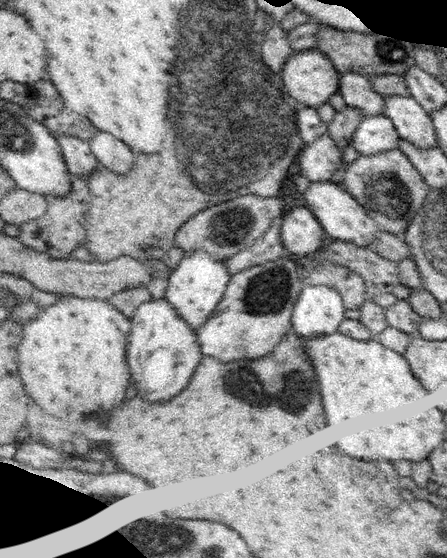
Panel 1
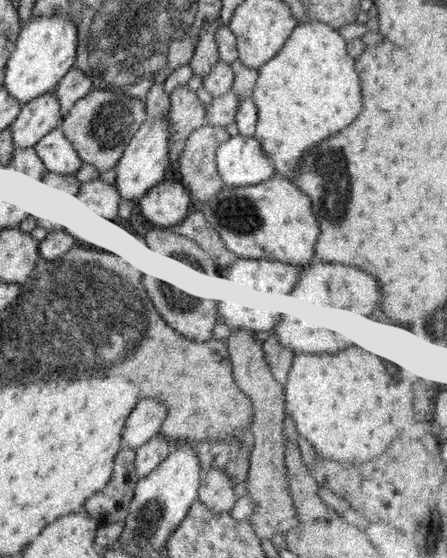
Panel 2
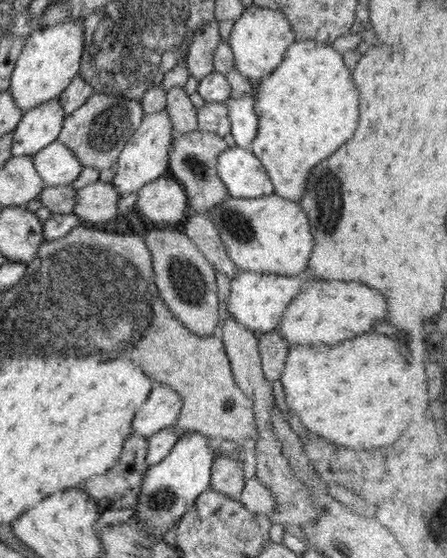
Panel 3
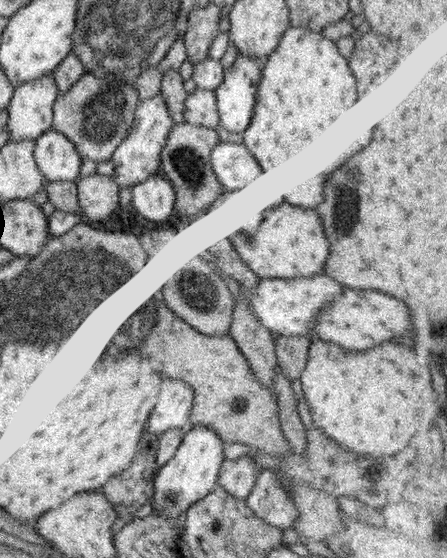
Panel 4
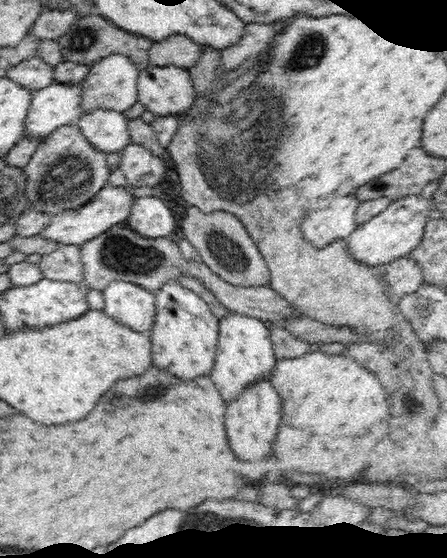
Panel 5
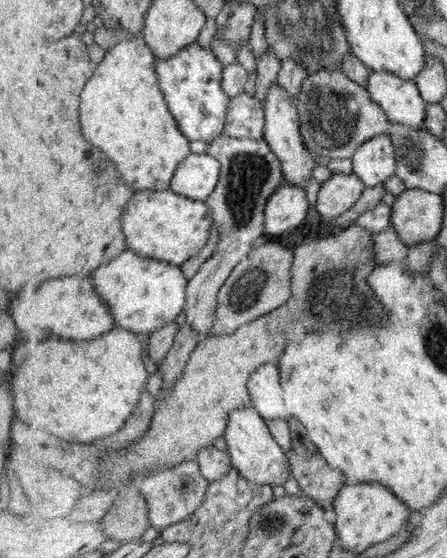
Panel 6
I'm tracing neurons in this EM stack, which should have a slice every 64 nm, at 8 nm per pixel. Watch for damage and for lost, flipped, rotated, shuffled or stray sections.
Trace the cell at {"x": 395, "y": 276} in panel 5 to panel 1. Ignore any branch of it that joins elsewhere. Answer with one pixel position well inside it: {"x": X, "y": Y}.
{"x": 19, "y": 207}

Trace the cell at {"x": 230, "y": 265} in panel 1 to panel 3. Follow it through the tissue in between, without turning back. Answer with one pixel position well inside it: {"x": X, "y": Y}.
{"x": 198, "y": 227}

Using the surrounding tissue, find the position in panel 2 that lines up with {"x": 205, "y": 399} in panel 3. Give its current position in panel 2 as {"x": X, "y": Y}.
{"x": 201, "y": 401}

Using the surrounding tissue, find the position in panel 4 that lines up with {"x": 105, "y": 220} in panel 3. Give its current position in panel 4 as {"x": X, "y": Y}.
{"x": 101, "y": 221}

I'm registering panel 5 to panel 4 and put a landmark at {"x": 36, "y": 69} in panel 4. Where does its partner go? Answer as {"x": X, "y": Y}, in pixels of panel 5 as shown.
{"x": 24, "y": 113}

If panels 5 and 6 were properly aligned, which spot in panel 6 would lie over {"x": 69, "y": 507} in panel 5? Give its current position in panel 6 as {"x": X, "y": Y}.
{"x": 2, "y": 114}

